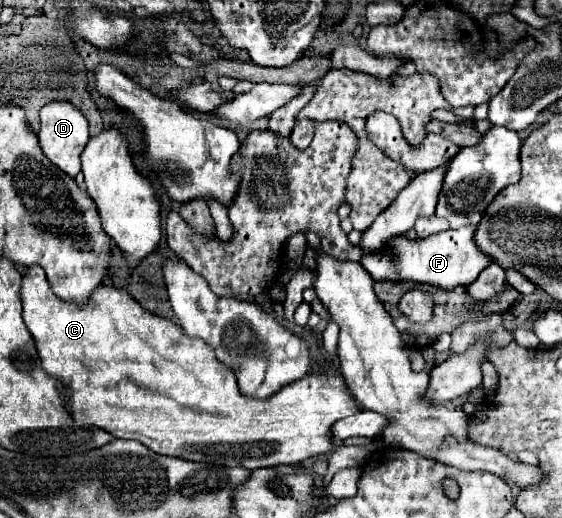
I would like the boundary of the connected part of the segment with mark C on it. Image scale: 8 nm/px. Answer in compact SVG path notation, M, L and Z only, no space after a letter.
M28 266L22 270L20 300L24 306L22 316L36 342L42 368L54 378L70 380L70 394L64 402L68 414L82 426L96 426L116 438L138 440L156 454L230 468L244 466L248 470L278 464L292 466L306 458L332 452L330 426L360 410L344 386L344 378L322 372L284 386L268 400L242 396L234 372L218 362L214 350L204 340L190 338L178 324L146 312L126 290L102 284L86 306L76 306L52 292L40 266Z

